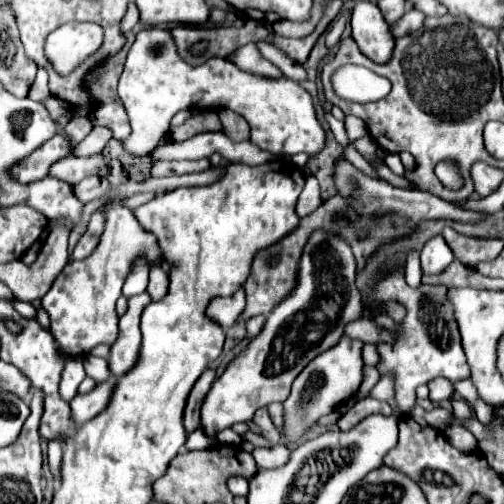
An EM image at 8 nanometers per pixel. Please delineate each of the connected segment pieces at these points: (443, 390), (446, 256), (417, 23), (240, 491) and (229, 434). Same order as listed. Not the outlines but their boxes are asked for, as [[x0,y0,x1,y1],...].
[[427,377,454,403],[421,233,455,273],[391,9,425,37],[227,477,249,495],[217,428,242,447]]

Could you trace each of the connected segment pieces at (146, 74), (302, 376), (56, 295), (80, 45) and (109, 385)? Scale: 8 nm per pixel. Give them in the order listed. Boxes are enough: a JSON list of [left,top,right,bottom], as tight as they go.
[[119,27,325,157],[281,335,363,445],[41,203,163,357],[45,23,103,75],[71,379,115,427]]

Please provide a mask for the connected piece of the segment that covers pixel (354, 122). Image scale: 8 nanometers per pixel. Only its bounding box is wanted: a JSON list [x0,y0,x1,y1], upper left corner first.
[345,117,367,143]

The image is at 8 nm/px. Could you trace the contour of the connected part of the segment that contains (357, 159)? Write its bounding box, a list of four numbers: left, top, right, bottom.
[343,145,378,177]

